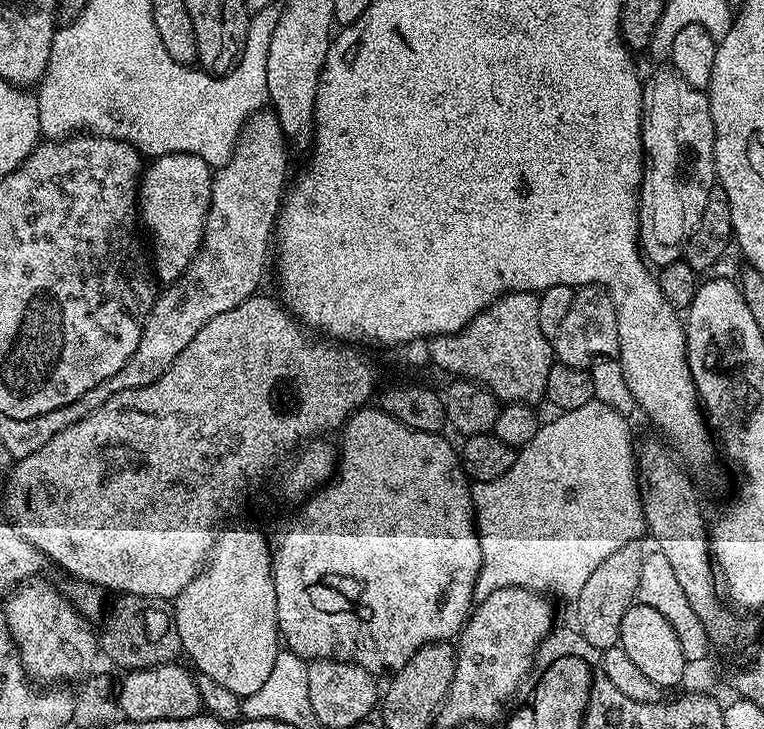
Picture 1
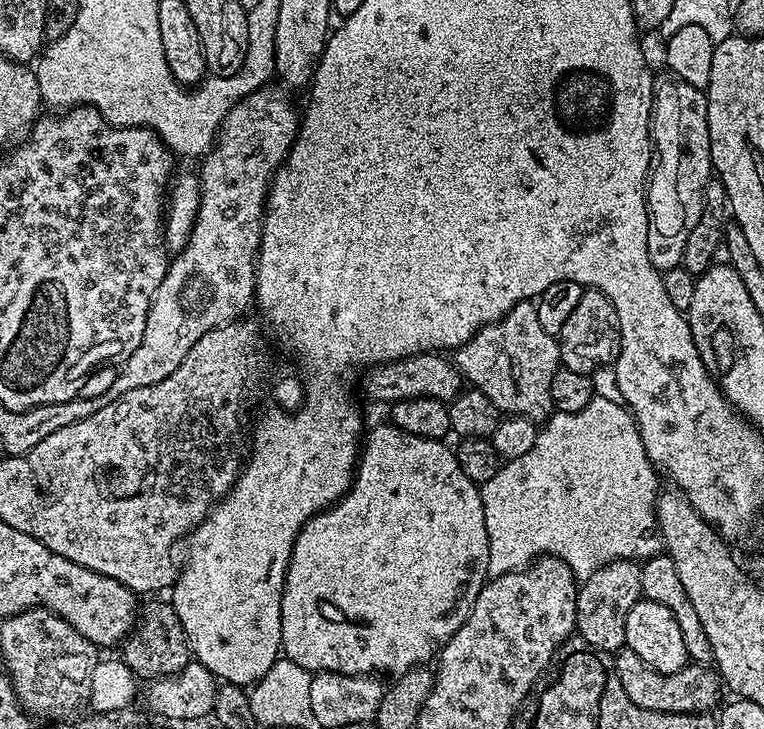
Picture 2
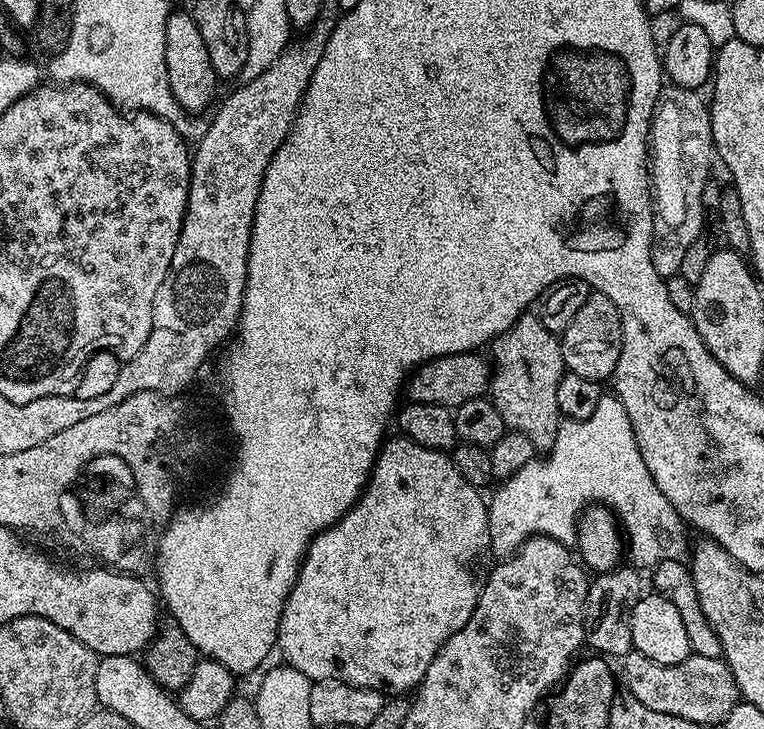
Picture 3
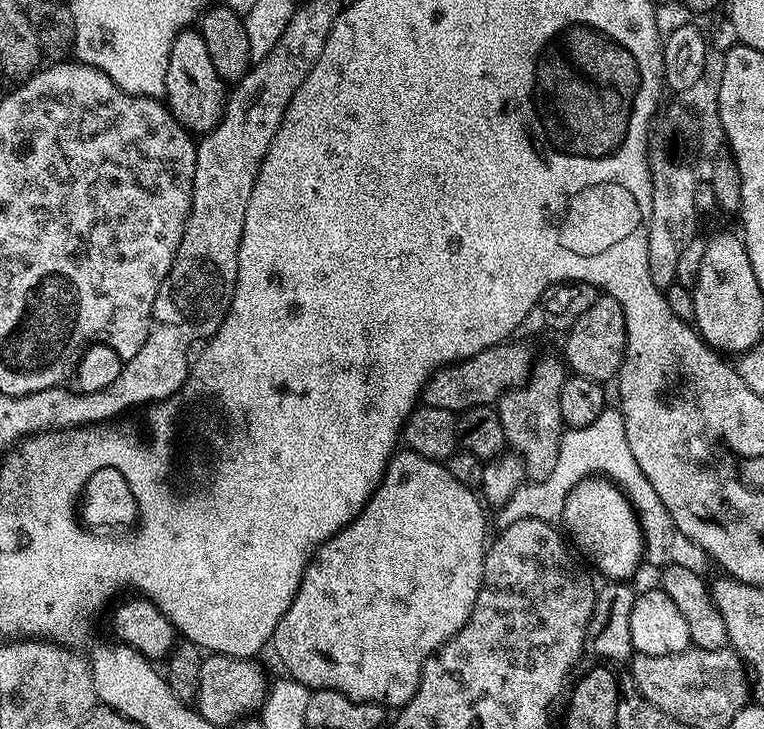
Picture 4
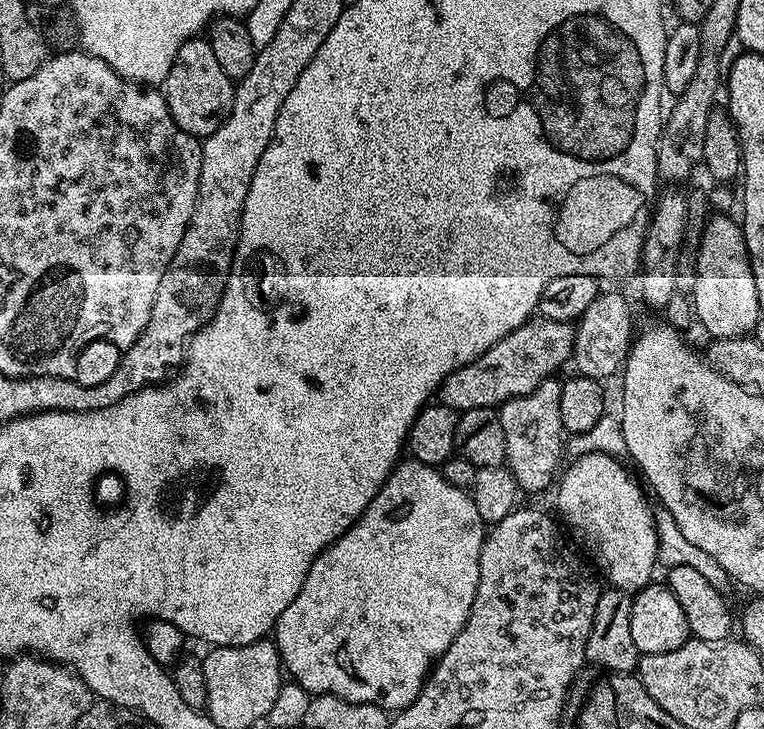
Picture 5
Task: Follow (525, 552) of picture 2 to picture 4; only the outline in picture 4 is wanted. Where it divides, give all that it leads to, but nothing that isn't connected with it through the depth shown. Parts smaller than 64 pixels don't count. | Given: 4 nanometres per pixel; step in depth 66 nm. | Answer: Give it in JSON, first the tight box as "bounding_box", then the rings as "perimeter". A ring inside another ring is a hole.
{"bounding_box":[499,406,710,573],"perimeter":[[[605,406],[602,414],[590,422],[590,426],[569,428],[561,435],[558,463],[546,478],[525,482],[521,488],[514,490],[514,498],[506,502],[499,509],[500,524],[508,525],[518,522],[522,518],[538,518],[549,522],[556,522],[563,517],[564,499],[578,482],[587,480],[590,476],[603,476],[612,481],[624,491],[636,517],[640,519],[640,528],[644,532],[644,555],[647,563],[652,563],[656,570],[663,570],[670,566],[686,566],[686,570],[707,573],[710,558],[678,526],[674,526],[674,518],[662,506],[662,498],[658,498],[650,478],[642,474],[642,466],[634,459],[630,450],[630,442],[626,442],[626,422],[624,416],[616,406]]]}

